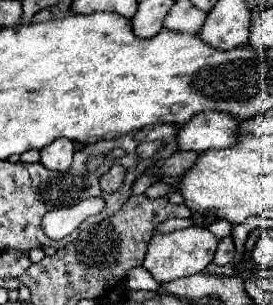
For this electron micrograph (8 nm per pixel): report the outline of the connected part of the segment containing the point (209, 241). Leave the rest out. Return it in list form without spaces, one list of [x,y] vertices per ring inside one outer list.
[[[187,227],[181,231],[173,231],[169,235],[153,235],[143,267],[153,275],[157,283],[189,277],[203,271],[213,261],[217,245],[219,245],[219,239],[205,227]]]

